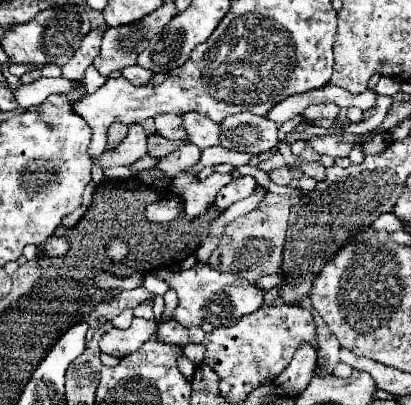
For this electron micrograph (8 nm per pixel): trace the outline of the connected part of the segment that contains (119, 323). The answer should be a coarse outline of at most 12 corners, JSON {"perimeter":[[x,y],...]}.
{"perimeter":[[126,309],[111,323],[114,328],[127,329],[134,315],[131,309]]}

